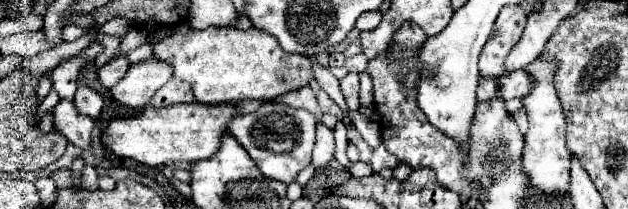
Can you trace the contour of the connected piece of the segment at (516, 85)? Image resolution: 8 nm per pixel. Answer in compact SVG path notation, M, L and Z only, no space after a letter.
M515 70L513 74L499 78L499 96L505 98L505 100L523 98L531 90L529 84L531 84L529 74L523 72L523 70Z

